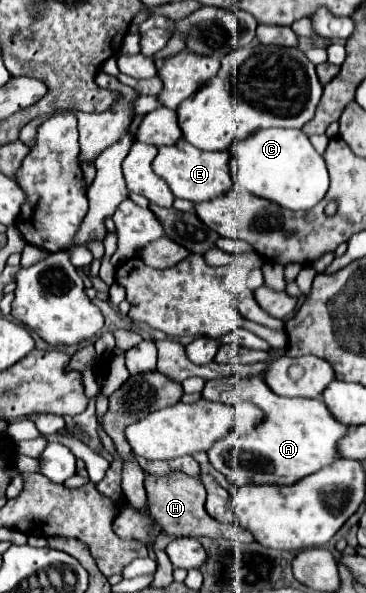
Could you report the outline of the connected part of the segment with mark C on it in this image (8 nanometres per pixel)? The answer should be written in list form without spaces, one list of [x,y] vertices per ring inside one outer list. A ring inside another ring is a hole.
[[[259,129],[253,137],[235,141],[231,153],[237,163],[237,185],[287,209],[307,211],[315,207],[329,189],[325,161],[301,129]]]

